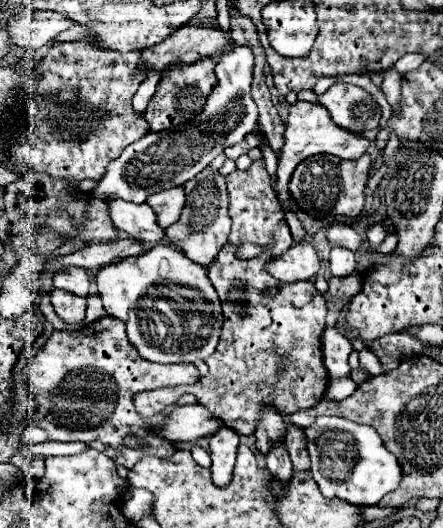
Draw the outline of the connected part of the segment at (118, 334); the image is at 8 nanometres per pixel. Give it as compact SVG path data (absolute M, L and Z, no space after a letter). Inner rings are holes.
M105 316L93 324L87 324L77 332L55 330L41 352L35 354L31 368L27 370L31 396L39 402L35 416L31 418L43 428L51 440L57 442L83 442L89 448L103 452L113 462L121 462L127 470L145 454L171 456L173 444L155 436L147 428L151 426L135 412L133 398L139 392L155 390L163 386L195 384L199 372L193 364L151 364L143 360L131 344L127 344L123 320ZM133 434L141 440L139 448L129 448L123 438Z

